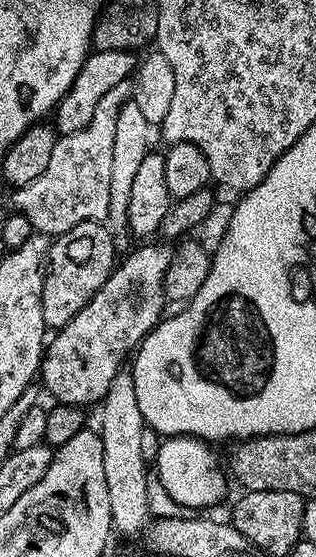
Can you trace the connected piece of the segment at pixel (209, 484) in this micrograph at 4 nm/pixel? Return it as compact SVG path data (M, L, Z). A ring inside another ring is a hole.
M170 436L158 450L158 478L166 494L178 506L187 506L190 512L206 512L209 506L218 506L226 498L227 471L222 471L211 447L201 438Z

